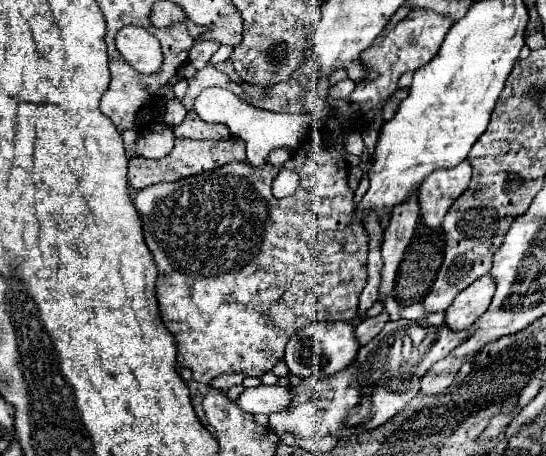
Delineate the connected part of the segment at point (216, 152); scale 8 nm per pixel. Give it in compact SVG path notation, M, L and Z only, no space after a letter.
M230 136L228 140L190 140L190 138L176 138L174 150L160 158L160 160L146 160L142 156L134 156L128 160L128 182L136 188L142 190L146 186L158 184L158 182L176 182L186 176L194 176L218 166L224 166L228 162L244 162L244 142L236 136Z

